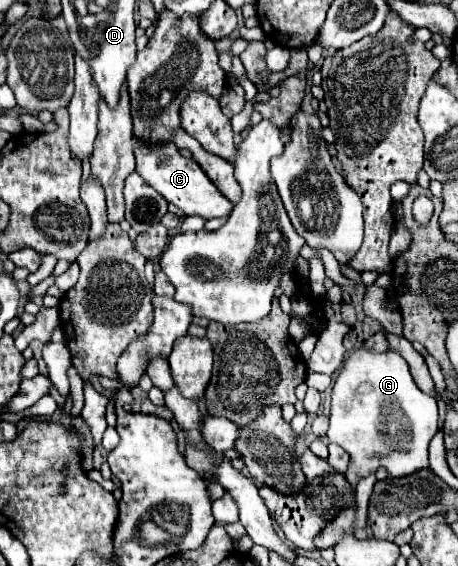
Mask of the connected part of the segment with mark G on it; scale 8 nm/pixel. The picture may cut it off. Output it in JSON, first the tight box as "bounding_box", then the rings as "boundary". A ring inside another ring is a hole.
{"bounding_box":[327,346,437,494],"boundary":[[[361,346],[361,348],[353,350],[349,354],[349,358],[345,360],[345,364],[343,364],[335,384],[333,384],[333,392],[331,392],[331,422],[329,422],[327,438],[329,438],[331,444],[341,446],[351,458],[349,460],[349,468],[345,472],[345,478],[351,484],[353,494],[355,494],[357,482],[361,478],[369,476],[371,472],[377,472],[379,468],[385,468],[389,472],[389,476],[393,476],[393,478],[409,476],[409,474],[415,474],[415,472],[419,472],[423,468],[429,468],[427,450],[429,450],[429,442],[431,442],[431,438],[435,434],[437,434],[437,400],[433,400],[431,396],[423,394],[415,386],[407,362],[397,352],[387,350],[385,354],[379,354],[375,350],[369,350],[369,348]],[[393,408],[397,408],[397,410],[401,410],[405,414],[405,418],[409,420],[409,426],[407,426],[405,418],[389,420],[389,412],[393,412]]]}

